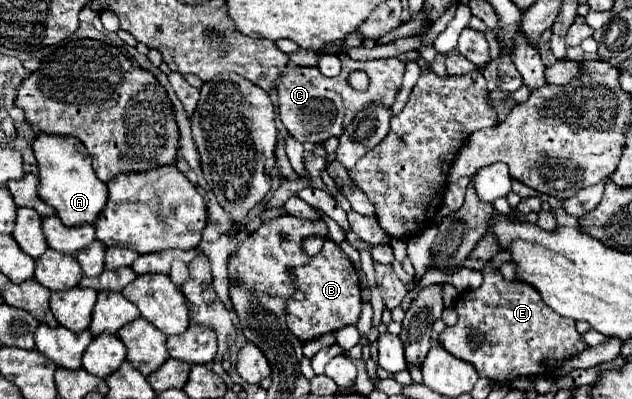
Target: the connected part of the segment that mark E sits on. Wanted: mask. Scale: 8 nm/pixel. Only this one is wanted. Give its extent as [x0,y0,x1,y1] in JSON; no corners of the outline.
[439,261,589,383]

